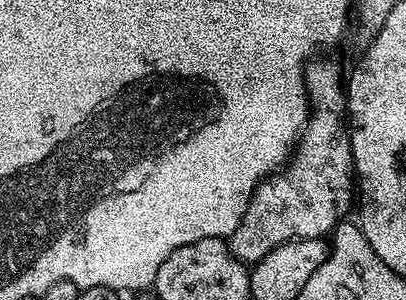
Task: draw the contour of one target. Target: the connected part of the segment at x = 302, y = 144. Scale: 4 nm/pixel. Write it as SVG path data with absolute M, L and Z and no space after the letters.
M314 59L307 64L306 96L310 102L310 116L306 119L306 127L294 146L289 161L276 173L270 174L254 188L252 199L240 219L234 234L228 238L232 255L247 267L252 267L268 251L276 251L289 241L300 239L326 239L333 234L339 225L347 220L346 212L356 201L356 174L354 171L354 156L350 146L350 129L348 128L348 110L346 108L346 87L344 84L344 69L333 65L330 61Z

